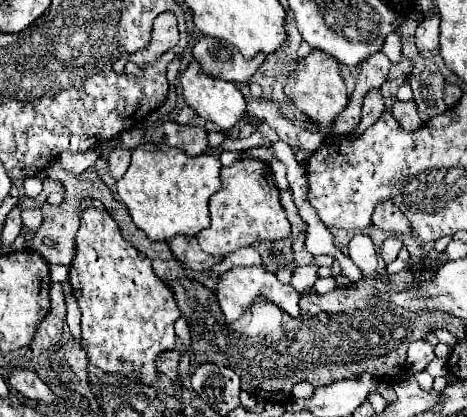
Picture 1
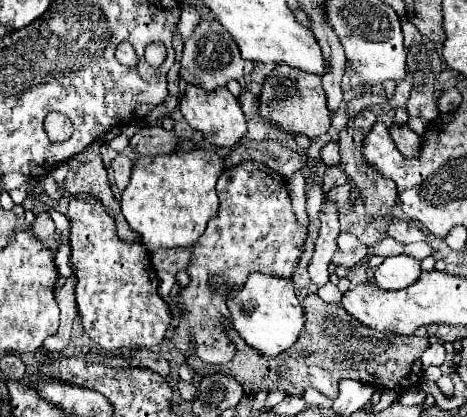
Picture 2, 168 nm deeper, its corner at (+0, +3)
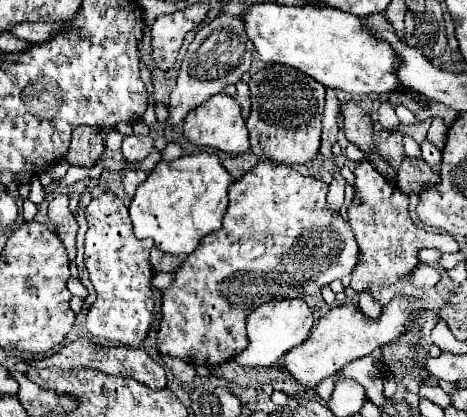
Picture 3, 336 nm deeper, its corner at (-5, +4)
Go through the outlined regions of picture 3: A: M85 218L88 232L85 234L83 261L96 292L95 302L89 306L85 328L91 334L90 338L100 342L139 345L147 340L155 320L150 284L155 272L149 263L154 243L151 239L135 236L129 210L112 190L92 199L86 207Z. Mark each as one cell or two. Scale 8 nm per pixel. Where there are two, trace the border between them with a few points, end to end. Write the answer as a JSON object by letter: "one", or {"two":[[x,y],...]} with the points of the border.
{"A":"one"}

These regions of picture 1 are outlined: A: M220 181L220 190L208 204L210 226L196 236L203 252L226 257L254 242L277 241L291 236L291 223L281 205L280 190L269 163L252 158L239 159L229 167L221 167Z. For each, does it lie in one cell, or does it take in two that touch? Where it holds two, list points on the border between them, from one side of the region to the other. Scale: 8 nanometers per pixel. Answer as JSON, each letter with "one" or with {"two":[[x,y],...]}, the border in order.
{"A":"one"}

